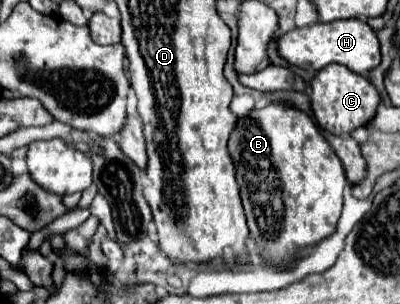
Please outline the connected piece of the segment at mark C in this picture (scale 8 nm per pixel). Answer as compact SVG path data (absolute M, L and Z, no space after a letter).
M328 65L324 69L320 69L312 83L312 111L314 111L314 117L320 125L320 129L324 129L326 133L332 133L332 135L352 135L352 131L364 127L370 123L370 119L374 119L376 115L376 109L380 105L380 95L378 91L374 89L374 85L364 77L364 75L358 75L350 69L346 69L344 65Z

